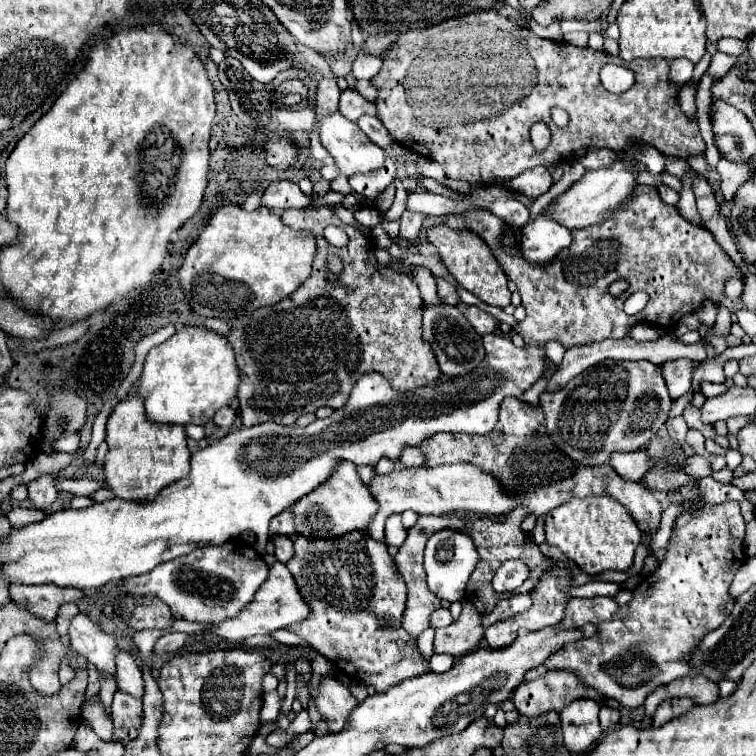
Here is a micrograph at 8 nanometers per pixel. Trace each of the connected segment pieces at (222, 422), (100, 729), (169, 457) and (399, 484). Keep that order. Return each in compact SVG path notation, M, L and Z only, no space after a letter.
M223 407L223 409L219 409L219 413L215 415L215 419L213 419L213 421L215 421L219 427L227 429L227 427L231 427L231 425L233 425L235 417L237 417L237 413L235 413L231 407Z
M99 695L85 697L83 707L81 707L81 721L87 723L103 741L111 741L113 739L111 715L105 711Z
M135 391L115 405L107 421L107 443L109 453L103 471L107 485L119 499L143 501L143 497L155 497L163 485L187 475L191 453L187 447L185 427L147 421L145 399Z
M469 463L457 465L443 465L435 469L425 467L397 467L389 475L375 475L367 485L373 499L379 505L379 511L369 521L369 535L377 541L383 541L383 527L385 519L403 513L407 509L415 511L417 515L443 515L453 511L473 511L473 513L493 513L503 515L515 507L515 501L507 497L507 493L499 487L497 479Z

